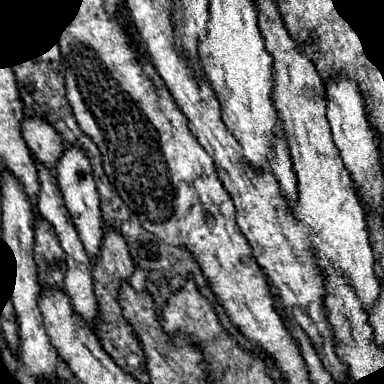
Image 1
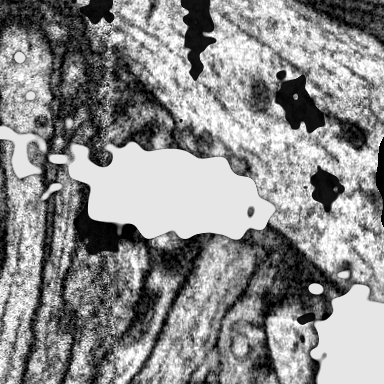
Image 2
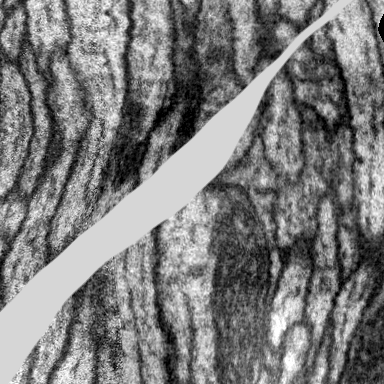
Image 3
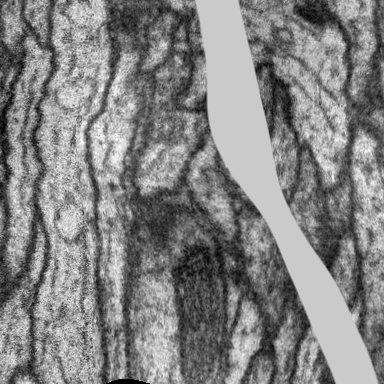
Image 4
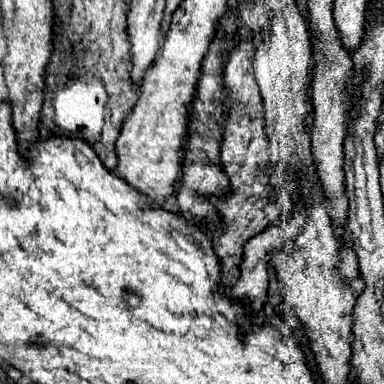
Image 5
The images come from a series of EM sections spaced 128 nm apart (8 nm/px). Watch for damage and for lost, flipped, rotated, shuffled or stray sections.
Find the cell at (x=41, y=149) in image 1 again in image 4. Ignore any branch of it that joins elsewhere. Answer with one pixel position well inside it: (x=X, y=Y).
(x=257, y=383)

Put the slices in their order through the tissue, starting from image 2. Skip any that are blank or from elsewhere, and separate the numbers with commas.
2, 5, 4, 3, 1

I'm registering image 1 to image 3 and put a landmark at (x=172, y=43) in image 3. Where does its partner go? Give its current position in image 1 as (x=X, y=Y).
(x=271, y=311)

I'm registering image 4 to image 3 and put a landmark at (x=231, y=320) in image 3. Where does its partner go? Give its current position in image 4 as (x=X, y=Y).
(x=199, y=311)

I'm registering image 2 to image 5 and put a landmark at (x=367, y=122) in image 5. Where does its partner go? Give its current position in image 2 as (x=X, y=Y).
(x=17, y=255)

